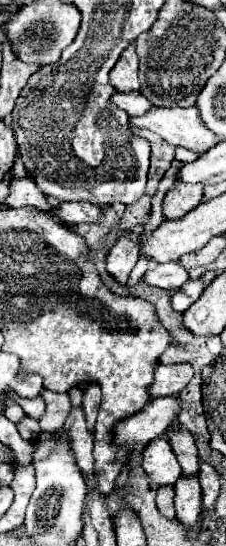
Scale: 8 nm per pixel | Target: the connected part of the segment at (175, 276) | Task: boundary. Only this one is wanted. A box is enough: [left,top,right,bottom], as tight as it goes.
[142,261,188,291]

